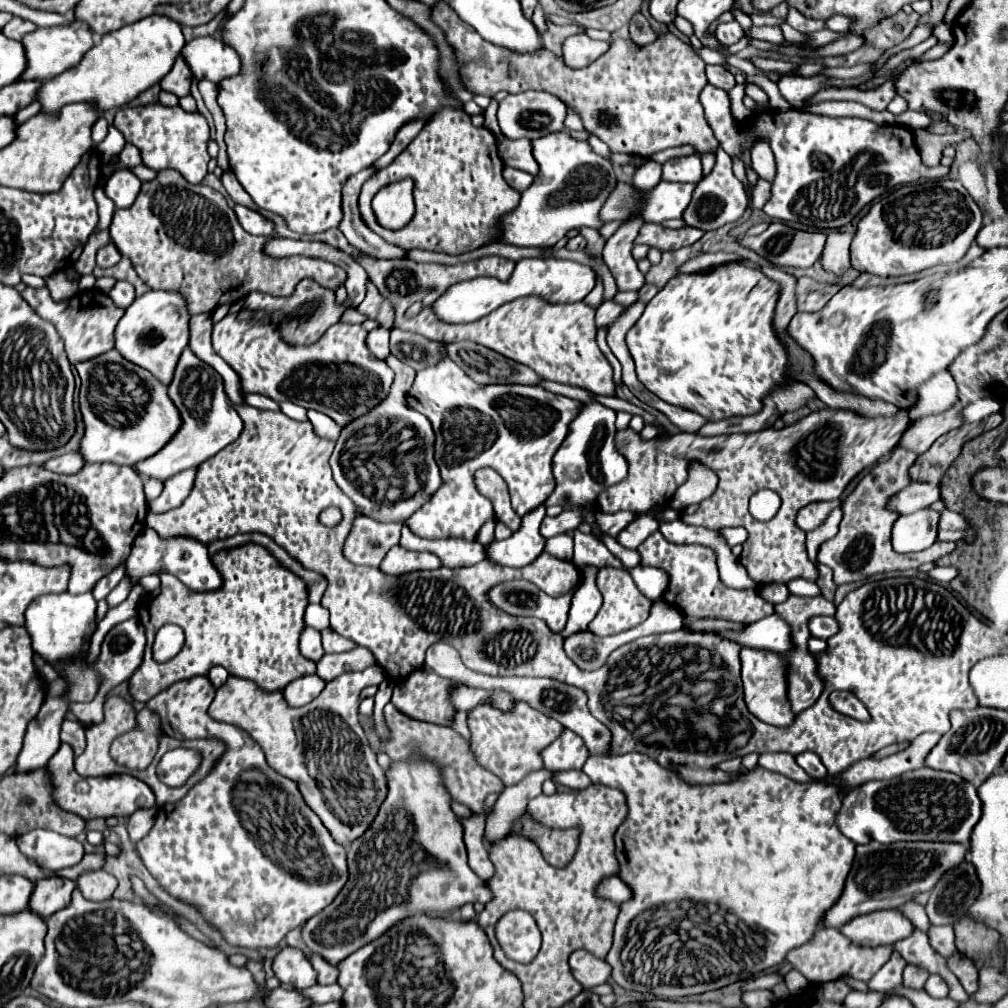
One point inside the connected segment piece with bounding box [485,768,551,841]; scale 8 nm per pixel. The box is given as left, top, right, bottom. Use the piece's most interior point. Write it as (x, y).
(513, 801)

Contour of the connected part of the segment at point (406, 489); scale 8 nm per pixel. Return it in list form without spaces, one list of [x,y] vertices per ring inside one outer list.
[[[393,355],[385,361],[395,371],[391,391],[365,417],[357,417],[341,429],[331,455],[331,469],[339,489],[353,499],[363,515],[377,521],[405,521],[439,489],[441,475],[433,459],[435,433],[431,423],[407,403],[415,369]]]

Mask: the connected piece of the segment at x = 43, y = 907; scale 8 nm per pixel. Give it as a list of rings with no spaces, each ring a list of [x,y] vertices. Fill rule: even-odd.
[[[59,875],[43,877],[35,883],[29,909],[37,911],[41,917],[49,917],[53,911],[63,909],[71,901],[71,893],[77,887],[75,881],[63,879]]]

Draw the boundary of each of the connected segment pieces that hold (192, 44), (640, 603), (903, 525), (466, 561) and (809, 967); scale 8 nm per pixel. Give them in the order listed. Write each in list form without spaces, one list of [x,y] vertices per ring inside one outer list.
[[[197,37],[189,41],[179,55],[185,59],[193,77],[209,79],[213,83],[237,75],[241,67],[235,49],[223,45],[219,37]]]
[[[603,567],[597,573],[597,587],[603,595],[603,607],[599,609],[597,617],[591,621],[593,633],[621,633],[631,629],[637,623],[643,623],[649,617],[649,605],[651,601],[639,593],[635,581],[631,575],[623,569],[613,569],[613,567]]]
[[[921,509],[913,515],[899,515],[893,525],[891,543],[897,553],[917,553],[931,547],[937,541],[939,513],[933,509]]]
[[[405,523],[401,529],[401,547],[435,553],[445,567],[465,567],[475,565],[485,559],[485,545],[479,541],[465,541],[459,537],[449,539],[421,539]]]
[[[819,929],[805,945],[789,951],[787,961],[801,971],[809,983],[827,983],[827,981],[835,981],[843,975],[851,975],[855,979],[867,981],[873,977],[873,973],[879,971],[879,967],[885,965],[885,961],[889,961],[893,953],[891,945],[879,945],[879,947],[861,947],[851,943],[845,935],[839,933],[839,929]]]

